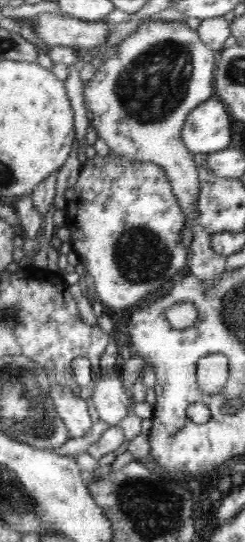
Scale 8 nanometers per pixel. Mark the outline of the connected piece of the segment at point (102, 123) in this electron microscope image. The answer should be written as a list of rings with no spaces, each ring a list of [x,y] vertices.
[[[147,21],[127,35],[117,46],[118,53],[104,60],[100,71],[83,88],[85,108],[88,110],[89,123],[99,138],[108,144],[110,150],[123,159],[139,162],[151,162],[159,165],[166,172],[178,205],[185,213],[186,226],[193,232],[189,250],[189,272],[199,283],[212,283],[220,279],[226,271],[225,256],[211,247],[209,231],[197,221],[195,200],[199,198],[199,171],[192,159],[192,153],[183,144],[182,128],[190,112],[199,104],[215,97],[214,68],[215,51],[204,43],[198,32],[191,29],[184,21]]]

